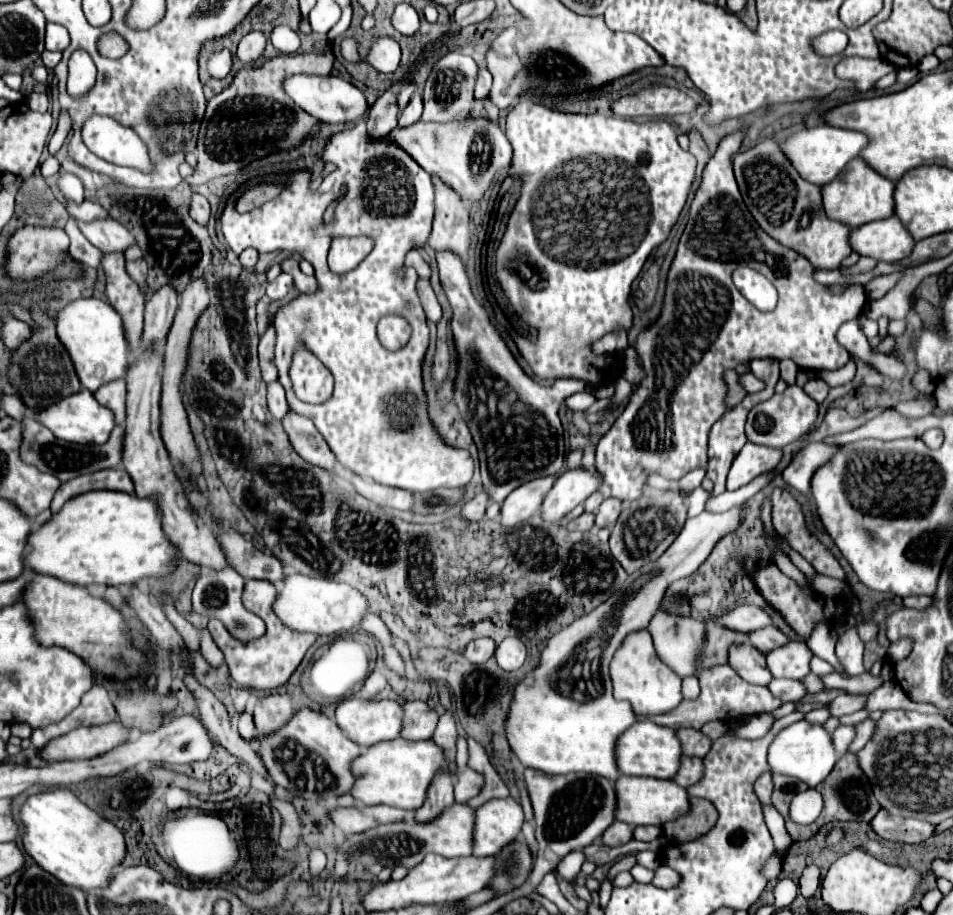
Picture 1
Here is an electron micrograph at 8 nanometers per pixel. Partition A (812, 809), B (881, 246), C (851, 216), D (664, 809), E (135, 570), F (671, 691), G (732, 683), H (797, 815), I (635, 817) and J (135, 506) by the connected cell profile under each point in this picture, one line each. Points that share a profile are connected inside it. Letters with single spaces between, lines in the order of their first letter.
A H
B
C
D I
E J
F
G

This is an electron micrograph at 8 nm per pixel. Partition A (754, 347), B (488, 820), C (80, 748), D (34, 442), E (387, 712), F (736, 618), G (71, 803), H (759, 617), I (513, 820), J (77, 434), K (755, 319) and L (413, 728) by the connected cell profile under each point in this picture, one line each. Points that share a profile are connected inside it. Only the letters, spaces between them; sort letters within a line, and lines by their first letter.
A K
B I
C
D
E
F H
G
J
L

